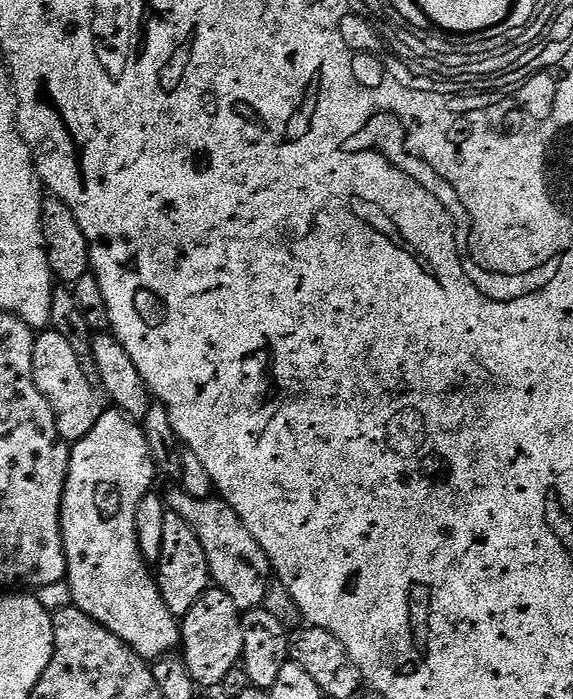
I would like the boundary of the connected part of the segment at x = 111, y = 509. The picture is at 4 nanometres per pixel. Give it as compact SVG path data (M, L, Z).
M119 410L111 411L101 411L98 422L94 422L94 430L90 430L90 434L86 434L86 438L75 441L70 448L68 477L66 478L66 486L62 494L62 510L60 511L60 529L62 530L62 538L64 539L64 557L66 558L66 566L68 567L66 583L71 592L71 603L75 607L80 608L90 618L94 618L94 622L98 622L106 630L110 630L110 634L122 638L122 642L126 642L126 646L134 649L139 656L152 662L170 651L179 649L182 644L180 639L180 624L177 617L172 616L170 610L166 610L166 604L162 602L160 587L156 584L156 578L149 561L145 560L144 555L140 553L140 543L138 542L138 534L136 533L138 506L142 502L142 498L153 491L152 479L158 476L158 469L152 461L150 446L146 446L143 427L137 421L125 416L123 412Z

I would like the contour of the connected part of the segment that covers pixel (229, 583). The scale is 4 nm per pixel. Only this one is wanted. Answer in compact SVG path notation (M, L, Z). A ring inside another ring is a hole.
M179 486L173 488L173 492L167 493L166 496L167 507L174 514L178 514L178 518L183 518L186 526L194 530L194 534L198 534L198 542L202 542L202 550L206 554L211 583L226 594L230 594L234 606L238 606L241 613L261 607L266 598L273 570L262 546L254 542L254 534L246 530L242 518L238 518L238 514L234 514L232 507L224 500L194 498Z

